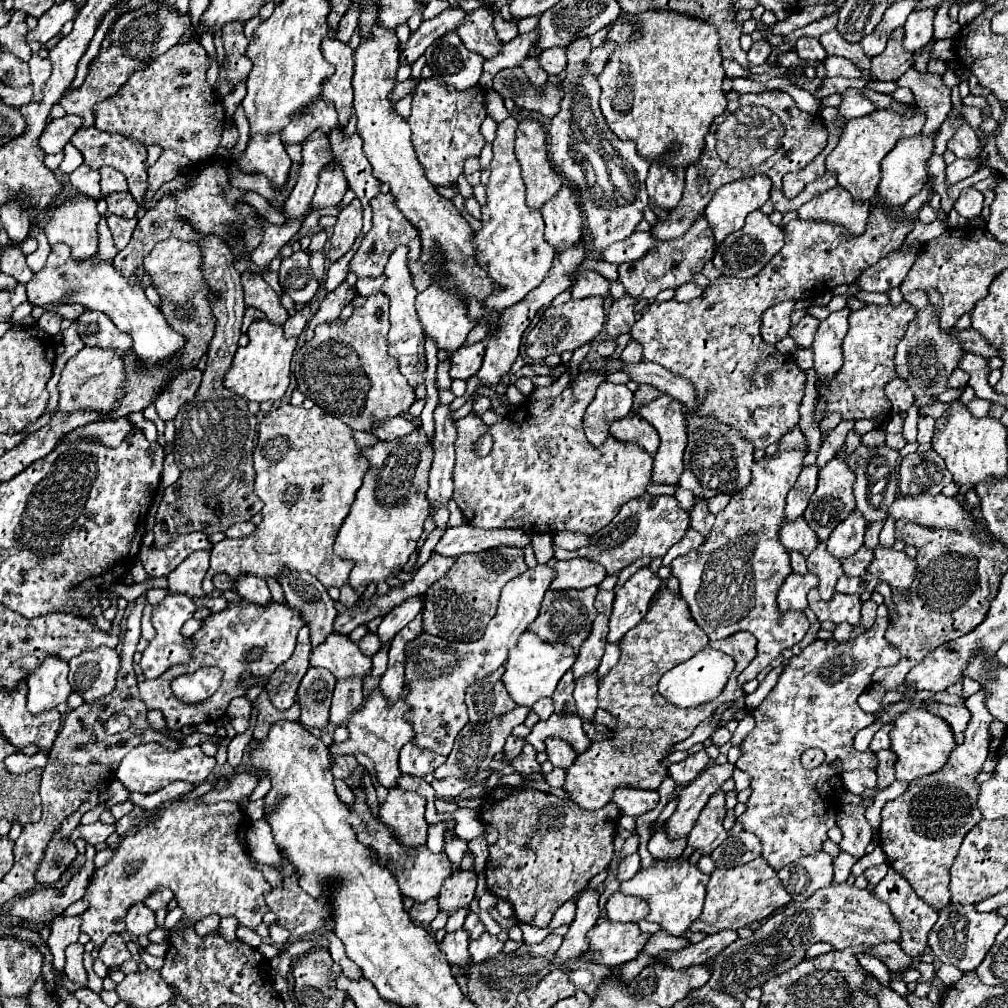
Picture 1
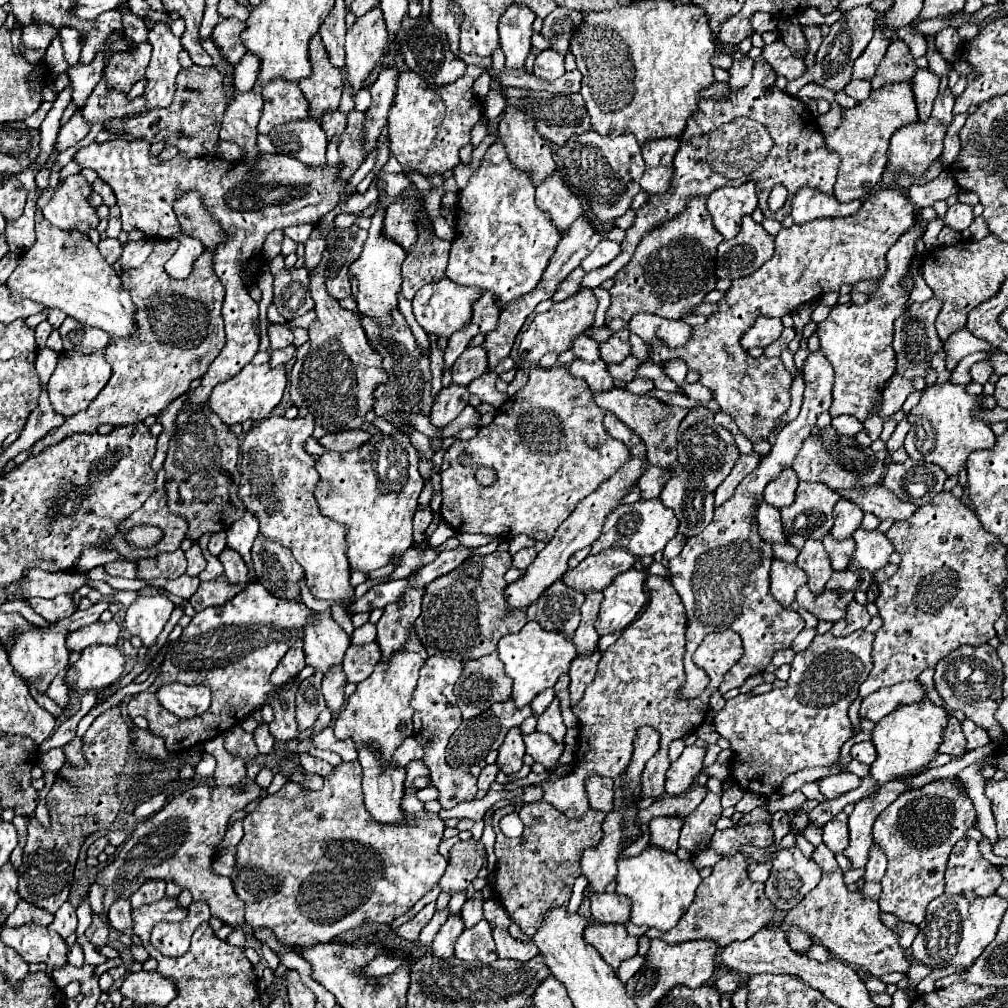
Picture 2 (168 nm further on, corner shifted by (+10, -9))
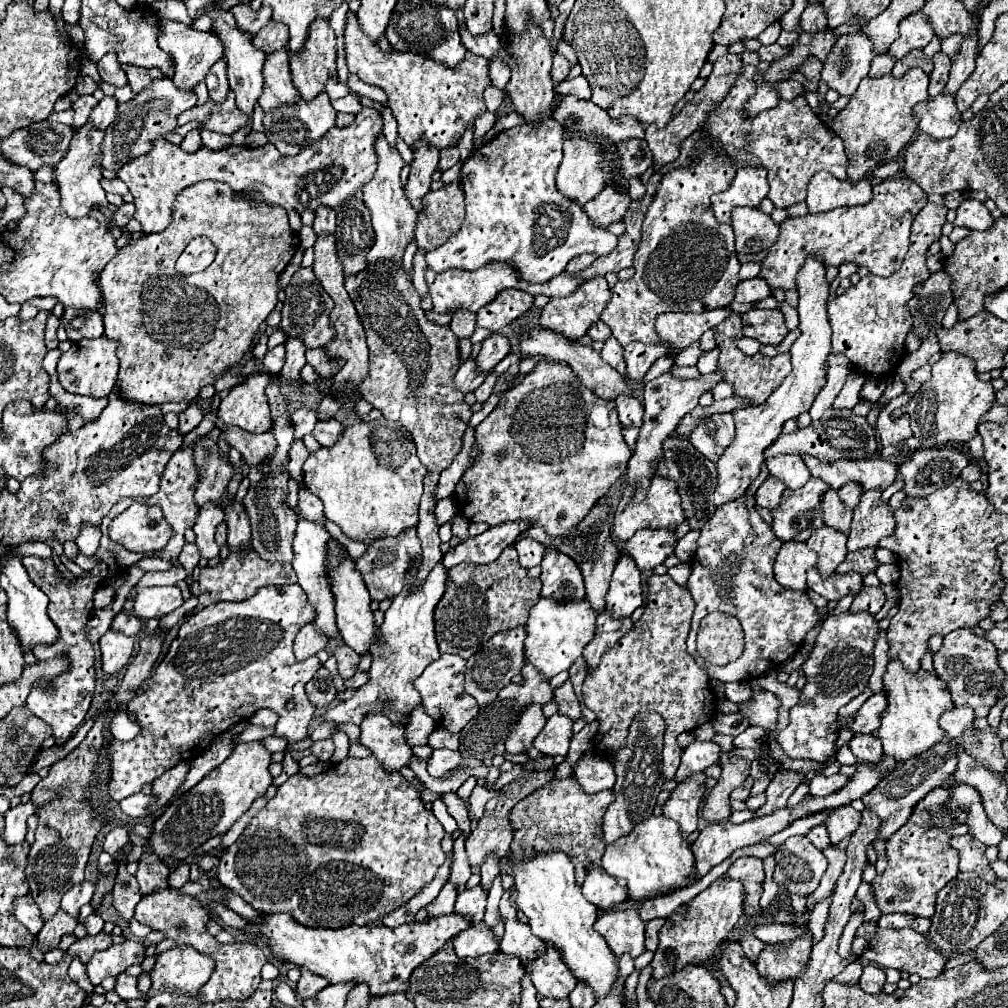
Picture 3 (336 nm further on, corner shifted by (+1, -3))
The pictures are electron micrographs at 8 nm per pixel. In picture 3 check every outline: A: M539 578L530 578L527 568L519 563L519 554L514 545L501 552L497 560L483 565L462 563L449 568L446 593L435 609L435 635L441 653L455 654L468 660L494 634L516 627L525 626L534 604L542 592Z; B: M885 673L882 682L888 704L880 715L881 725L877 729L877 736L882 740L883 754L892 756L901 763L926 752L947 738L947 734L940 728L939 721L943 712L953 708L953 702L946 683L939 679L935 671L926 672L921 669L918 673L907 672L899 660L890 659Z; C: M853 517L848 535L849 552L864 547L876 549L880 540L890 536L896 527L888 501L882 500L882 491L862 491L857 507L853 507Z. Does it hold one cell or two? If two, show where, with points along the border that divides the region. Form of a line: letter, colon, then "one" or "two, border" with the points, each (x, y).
A: one
B: one
C: one

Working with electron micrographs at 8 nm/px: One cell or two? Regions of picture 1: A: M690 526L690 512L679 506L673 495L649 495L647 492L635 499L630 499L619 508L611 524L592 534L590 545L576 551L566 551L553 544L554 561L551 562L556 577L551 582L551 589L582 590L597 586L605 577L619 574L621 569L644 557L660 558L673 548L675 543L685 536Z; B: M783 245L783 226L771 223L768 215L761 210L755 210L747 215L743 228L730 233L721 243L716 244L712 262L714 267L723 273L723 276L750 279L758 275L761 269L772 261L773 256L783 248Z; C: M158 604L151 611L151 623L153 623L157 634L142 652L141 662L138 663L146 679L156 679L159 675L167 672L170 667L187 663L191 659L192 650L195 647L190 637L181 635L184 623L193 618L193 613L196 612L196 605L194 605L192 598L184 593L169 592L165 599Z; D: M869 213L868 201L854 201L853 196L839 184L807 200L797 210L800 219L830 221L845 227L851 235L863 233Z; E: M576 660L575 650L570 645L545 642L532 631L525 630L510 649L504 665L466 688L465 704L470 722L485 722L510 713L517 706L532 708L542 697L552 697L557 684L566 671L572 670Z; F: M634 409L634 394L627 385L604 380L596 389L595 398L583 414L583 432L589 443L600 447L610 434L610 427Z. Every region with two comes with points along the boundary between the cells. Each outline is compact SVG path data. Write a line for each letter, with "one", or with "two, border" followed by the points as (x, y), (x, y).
A: two, border (554, 560), (584, 556), (598, 562), (607, 575)
B: one
C: one
D: one
E: two, border (504, 664), (505, 670), (501, 679), (510, 698), (517, 705)
F: one

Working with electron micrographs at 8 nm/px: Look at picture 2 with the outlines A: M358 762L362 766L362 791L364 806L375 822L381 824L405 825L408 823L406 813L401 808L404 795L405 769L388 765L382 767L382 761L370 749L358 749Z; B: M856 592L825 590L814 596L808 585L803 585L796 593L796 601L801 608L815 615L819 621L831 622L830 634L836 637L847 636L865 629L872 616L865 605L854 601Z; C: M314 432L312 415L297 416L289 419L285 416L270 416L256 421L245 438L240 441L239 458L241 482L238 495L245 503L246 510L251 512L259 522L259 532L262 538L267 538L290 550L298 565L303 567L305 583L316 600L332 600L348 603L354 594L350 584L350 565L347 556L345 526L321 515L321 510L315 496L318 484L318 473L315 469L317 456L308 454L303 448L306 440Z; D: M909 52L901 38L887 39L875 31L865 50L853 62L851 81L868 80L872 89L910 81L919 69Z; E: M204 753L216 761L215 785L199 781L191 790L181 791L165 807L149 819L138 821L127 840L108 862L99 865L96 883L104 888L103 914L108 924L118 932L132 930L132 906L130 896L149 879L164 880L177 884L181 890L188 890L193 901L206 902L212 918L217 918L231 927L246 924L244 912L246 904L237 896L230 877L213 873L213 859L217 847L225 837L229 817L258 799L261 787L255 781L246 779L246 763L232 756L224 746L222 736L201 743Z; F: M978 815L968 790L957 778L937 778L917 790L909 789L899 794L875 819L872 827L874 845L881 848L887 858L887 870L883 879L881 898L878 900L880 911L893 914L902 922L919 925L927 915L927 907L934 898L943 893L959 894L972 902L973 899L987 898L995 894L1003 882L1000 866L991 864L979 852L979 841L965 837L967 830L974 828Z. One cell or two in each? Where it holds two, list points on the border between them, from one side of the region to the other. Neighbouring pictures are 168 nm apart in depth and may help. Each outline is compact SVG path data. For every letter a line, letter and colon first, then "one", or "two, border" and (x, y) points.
A: one
B: two, border (853, 601), (846, 608), (844, 618), (833, 623)
C: one
D: two, border (892, 39), (880, 60), (870, 81)
E: two, border (129, 899), (118, 898), (108, 908), (106, 915)
F: two, border (966, 837), (962, 837), (948, 855), (943, 872), (944, 892)

